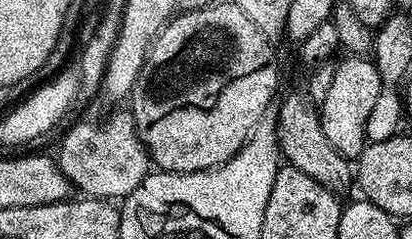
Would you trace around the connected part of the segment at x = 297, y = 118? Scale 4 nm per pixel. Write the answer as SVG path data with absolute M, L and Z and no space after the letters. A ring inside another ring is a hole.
M295 91L292 95L285 96L283 104L279 107L277 134L282 158L290 166L301 169L301 173L309 173L309 177L313 177L330 191L343 193L343 190L349 185L352 186L353 183L352 164L346 157L339 155L337 149L333 149L333 145L329 145L329 137L325 137L323 120L316 104L310 94L303 91L302 93Z

